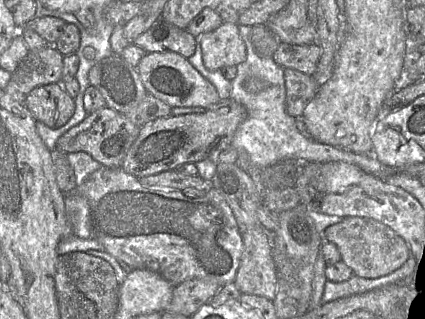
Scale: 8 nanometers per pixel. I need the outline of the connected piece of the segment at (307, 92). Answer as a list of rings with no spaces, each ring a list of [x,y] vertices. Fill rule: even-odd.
[[[285,68],[286,111],[293,117],[302,116],[306,106],[319,90],[311,75]]]

